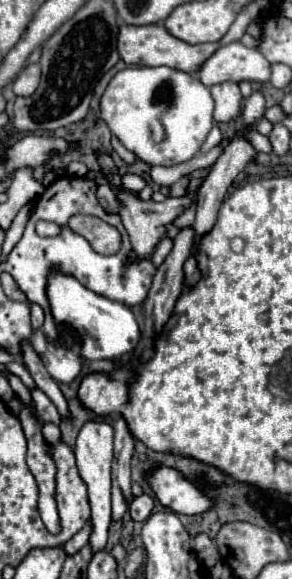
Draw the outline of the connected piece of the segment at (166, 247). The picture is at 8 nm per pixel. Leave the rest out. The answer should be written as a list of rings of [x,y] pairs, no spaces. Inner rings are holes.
[[[162,238],[162,242],[158,242],[156,250],[154,250],[154,256],[152,256],[152,264],[154,266],[160,266],[164,262],[164,258],[168,256],[168,252],[172,250],[172,240],[170,238]]]

